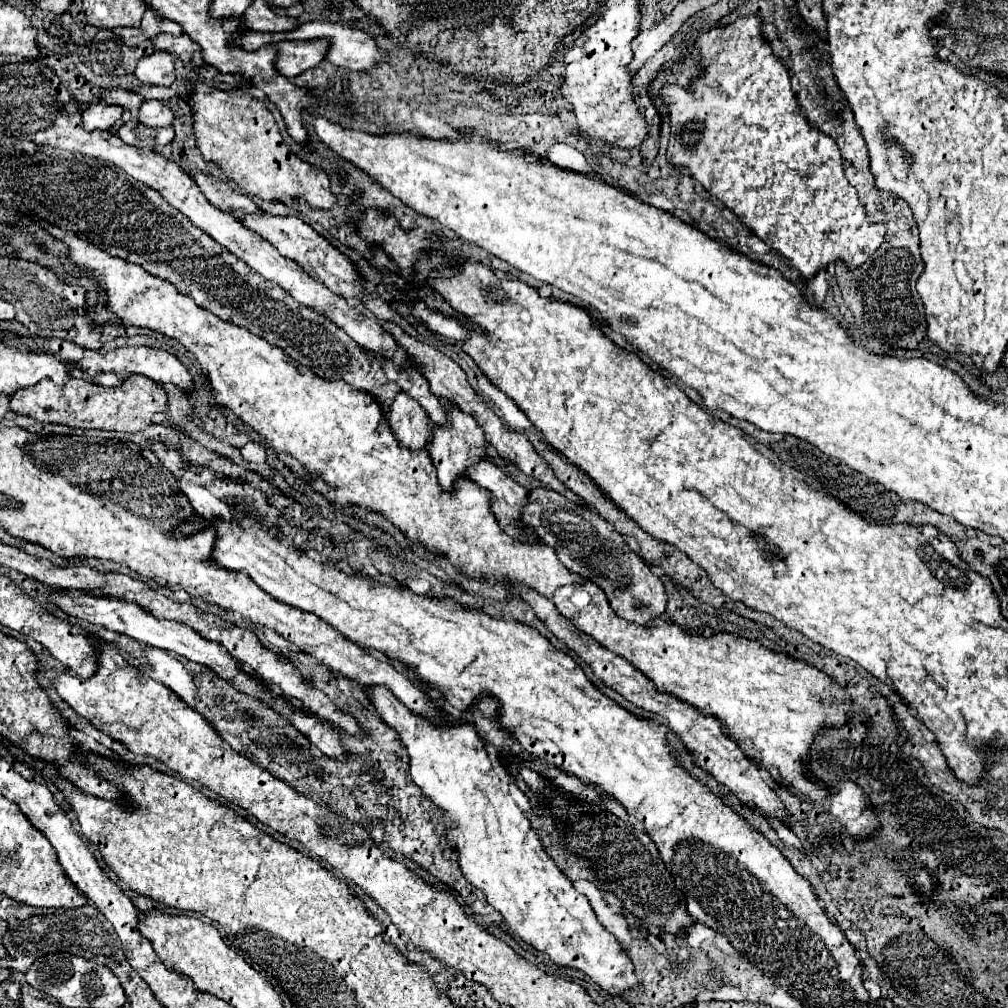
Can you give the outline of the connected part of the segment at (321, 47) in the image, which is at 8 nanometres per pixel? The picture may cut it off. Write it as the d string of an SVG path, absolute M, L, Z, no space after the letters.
M281 41L277 43L277 59L275 69L293 79L295 75L303 73L321 63L327 51L327 41Z

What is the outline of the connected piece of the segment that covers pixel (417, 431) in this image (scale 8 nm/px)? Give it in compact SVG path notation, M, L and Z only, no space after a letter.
M397 393L385 417L395 439L403 447L413 451L425 447L425 441L431 433L431 425L427 413L423 413L417 401L413 401L405 393Z

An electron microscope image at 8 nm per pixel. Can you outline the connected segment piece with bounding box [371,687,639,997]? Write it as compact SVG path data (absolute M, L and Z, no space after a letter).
M373 687L371 701L379 711L381 719L399 733L403 745L407 747L411 759L411 779L421 787L423 797L429 799L443 813L447 839L455 845L457 863L465 879L485 893L487 901L503 915L503 921L509 927L509 931L521 937L527 945L535 947L537 951L547 953L557 965L583 971L613 997L623 997L625 991L635 991L639 987L639 981L631 959L617 943L617 939L597 921L595 911L589 905L589 899L573 887L573 883L561 873L561 869L543 849L543 843L531 829L529 819L513 801L509 783L495 773L485 745L475 733L475 729L467 725L451 729L435 727L429 721L419 719L419 715L411 713L399 699L395 699L395 695L389 689L383 687Z

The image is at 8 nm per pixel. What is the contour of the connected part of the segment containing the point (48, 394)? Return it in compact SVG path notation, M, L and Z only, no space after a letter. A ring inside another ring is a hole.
M131 375L117 387L99 387L85 379L71 377L63 387L53 385L51 379L43 379L37 389L19 389L11 397L11 409L19 415L27 415L41 423L59 423L79 429L107 429L137 433L153 423L157 413L167 409L167 395L163 387L143 375ZM85 403L85 407L81 407Z

